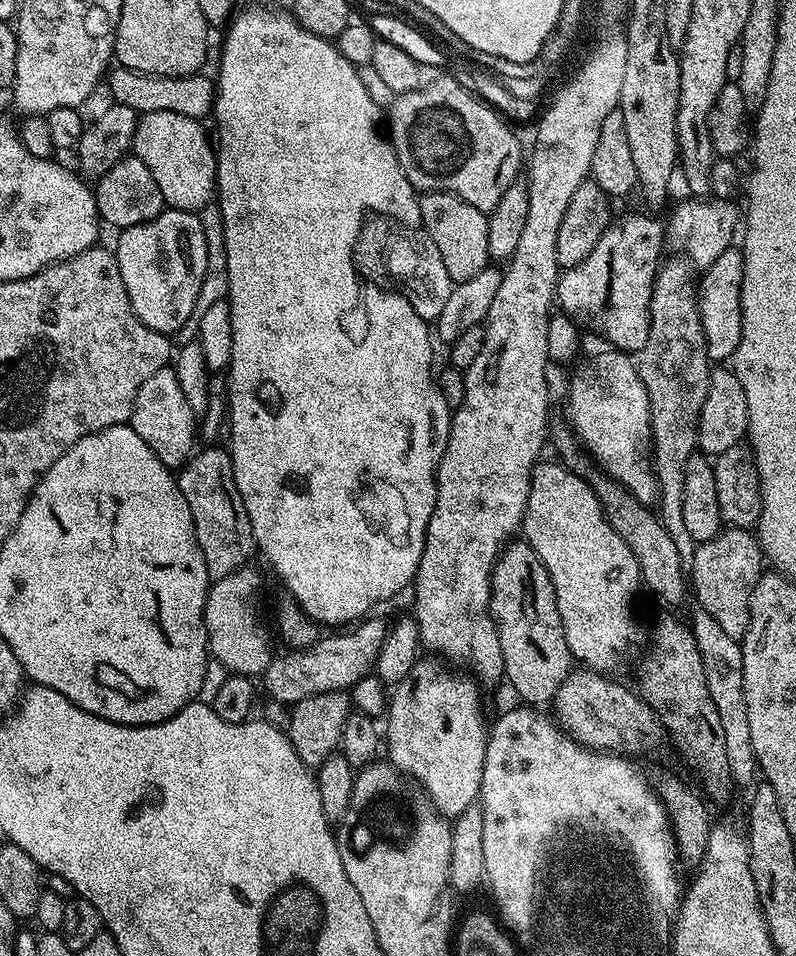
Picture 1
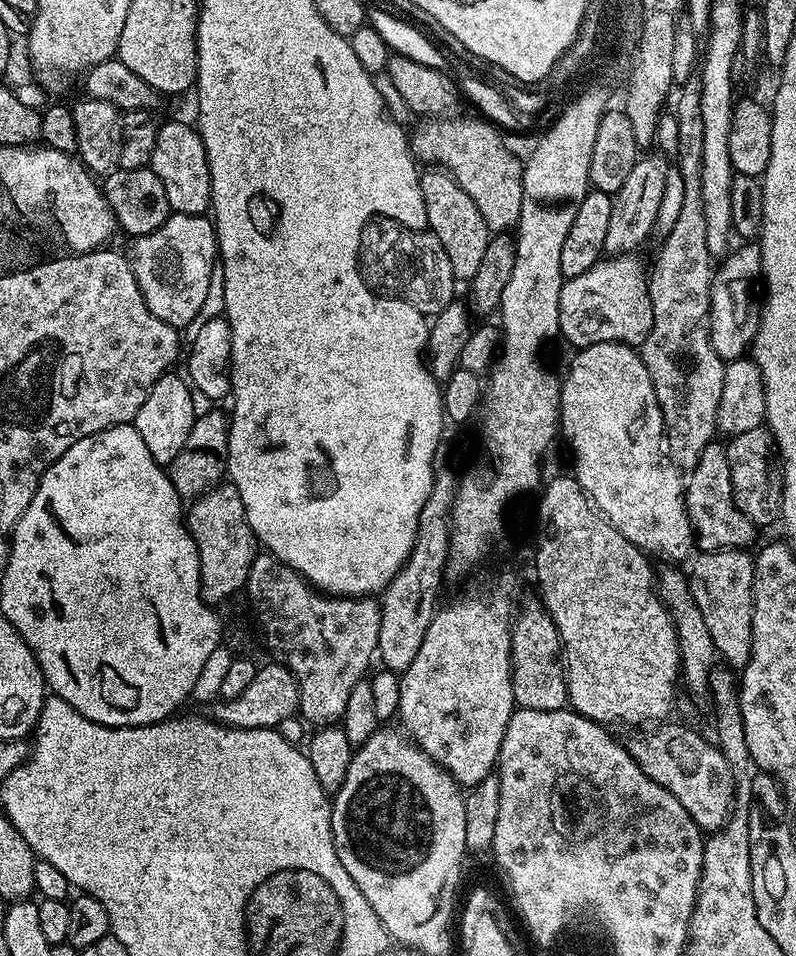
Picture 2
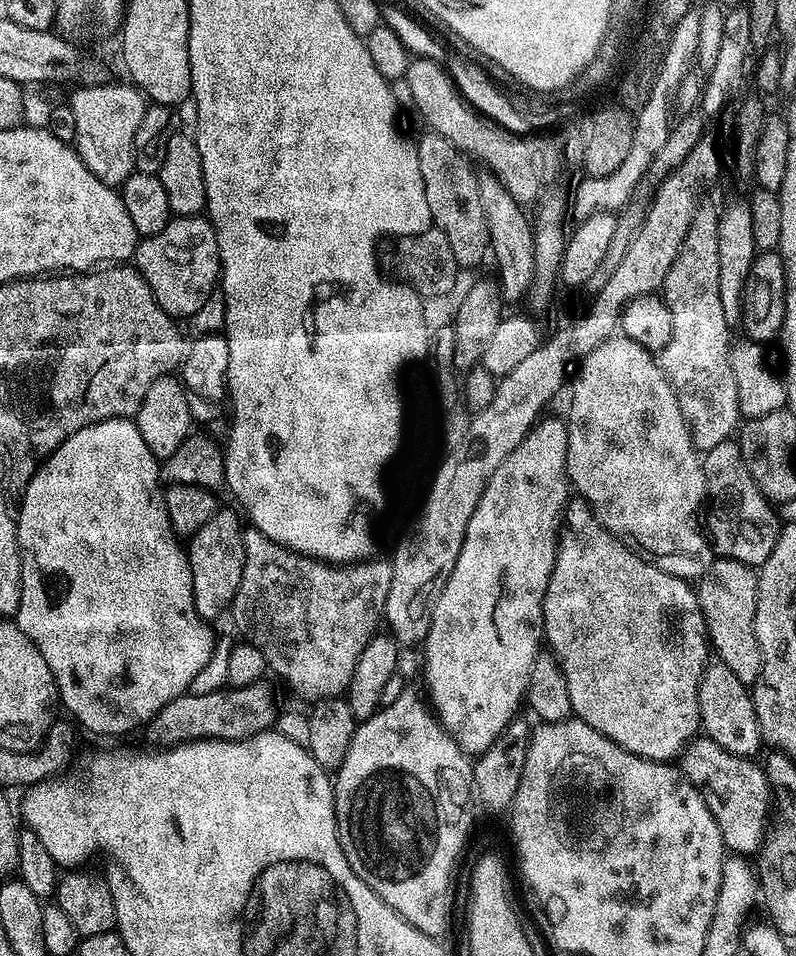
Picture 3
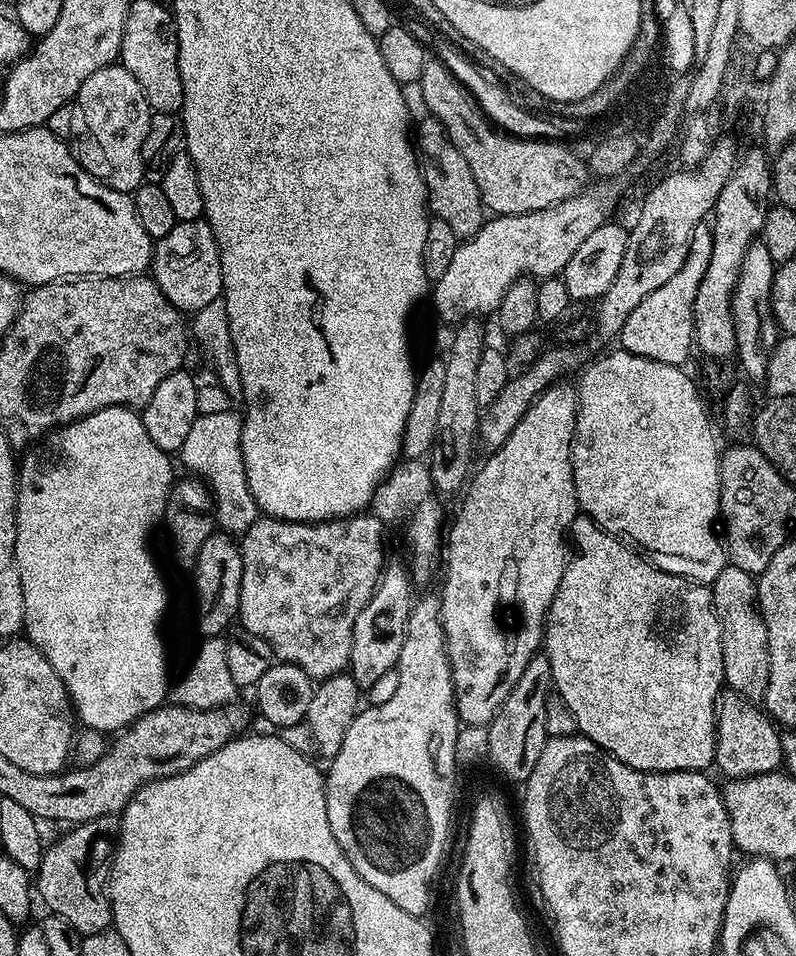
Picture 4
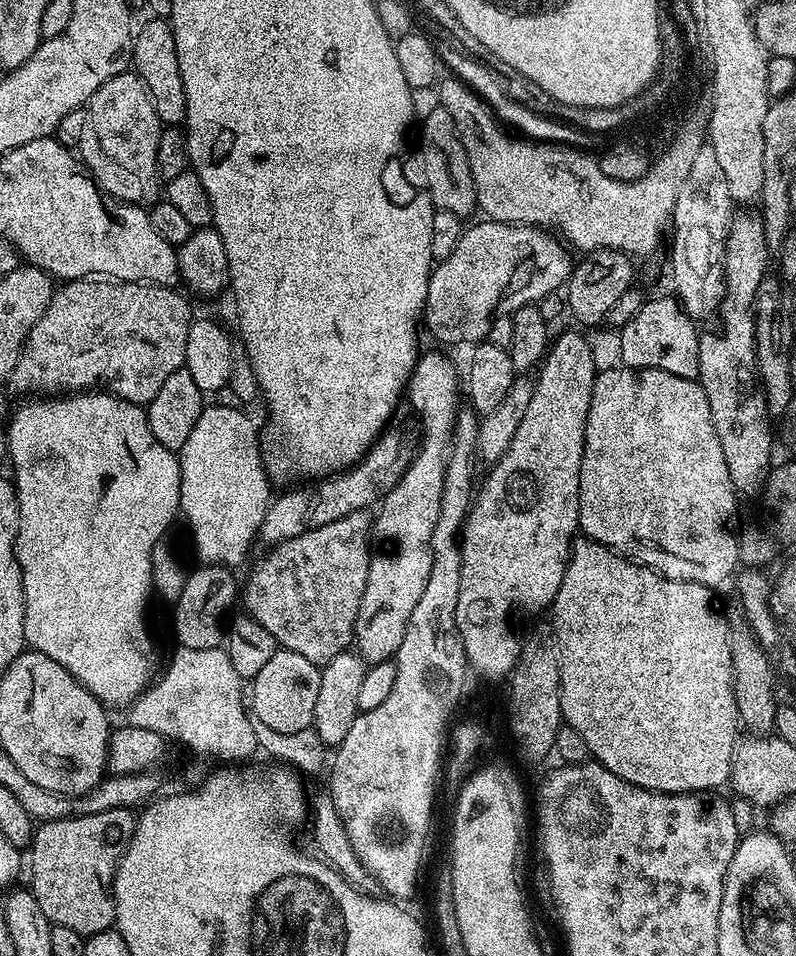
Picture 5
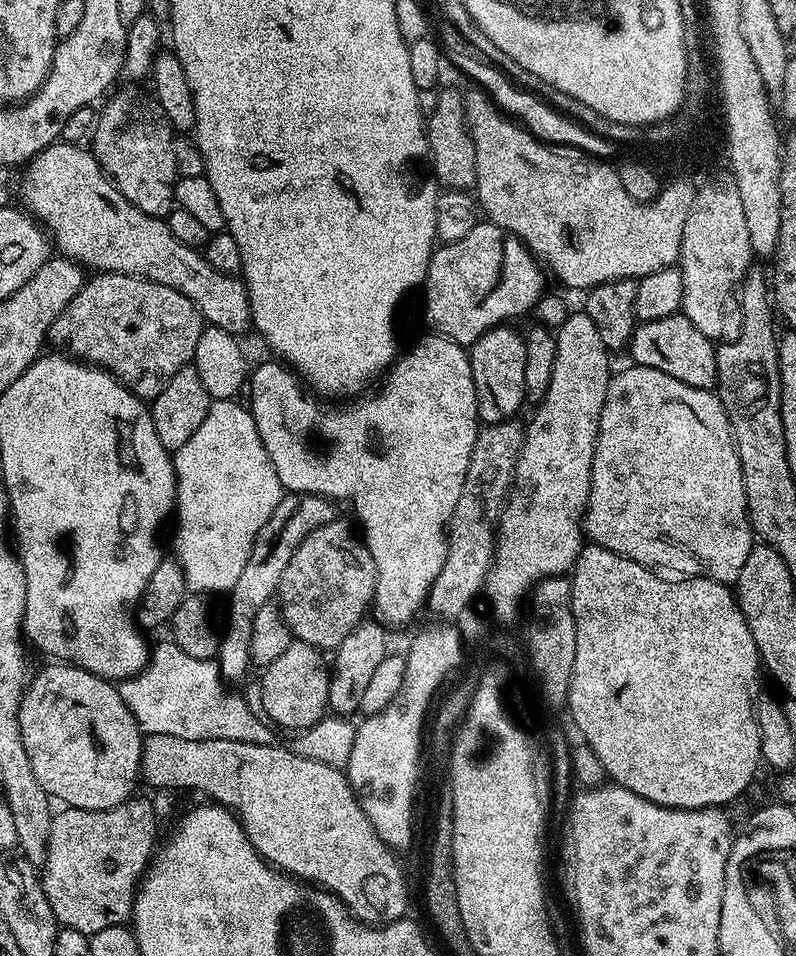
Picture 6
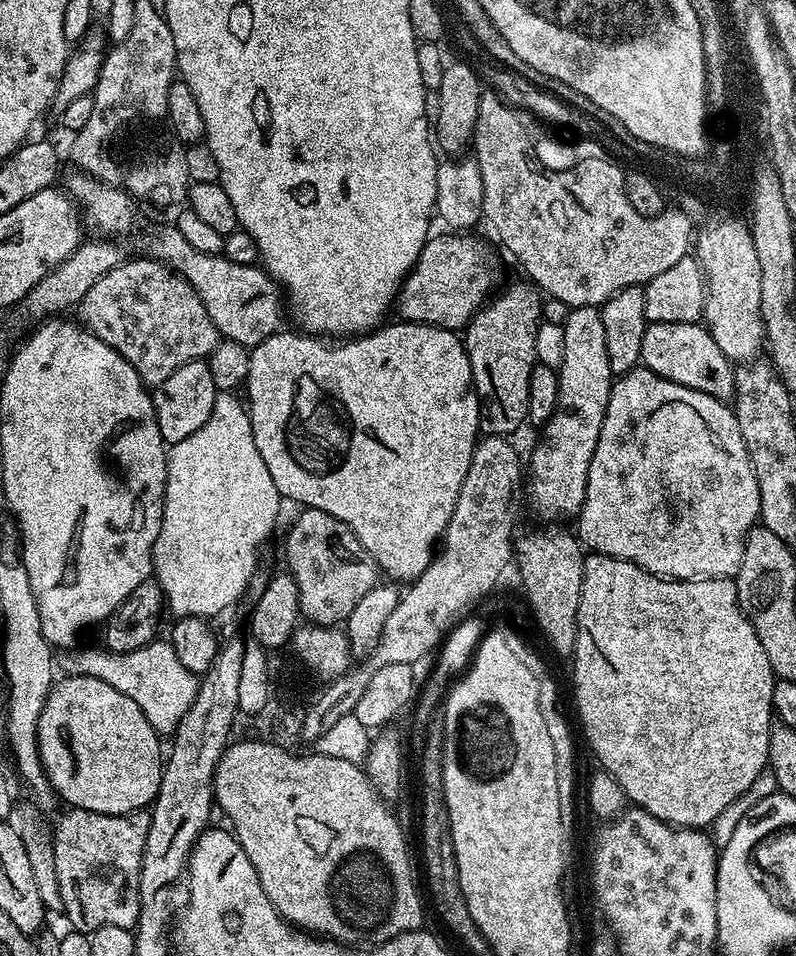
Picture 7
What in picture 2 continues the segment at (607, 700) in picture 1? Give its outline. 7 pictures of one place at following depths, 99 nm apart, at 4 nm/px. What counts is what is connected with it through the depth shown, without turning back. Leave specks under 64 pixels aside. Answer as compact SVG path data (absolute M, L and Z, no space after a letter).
M657 723L644 730L649 732L630 737L626 740L628 753L649 778L670 790L670 794L686 806L686 814L694 818L701 832L714 833L728 820L736 799L736 783L730 762L726 762L719 747L709 737L708 741L702 733L684 724L668 723Z

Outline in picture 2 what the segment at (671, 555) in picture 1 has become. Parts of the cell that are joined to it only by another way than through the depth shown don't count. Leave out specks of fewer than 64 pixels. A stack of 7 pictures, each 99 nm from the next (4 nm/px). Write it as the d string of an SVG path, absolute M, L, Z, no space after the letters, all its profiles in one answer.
M676 568L659 569L658 595L668 609L668 616L676 628L676 637L680 643L680 670L682 680L688 683L688 688L700 700L707 701L710 696L711 674L718 666L718 653L714 638L710 636L702 612L698 608L694 595L689 588L689 577Z

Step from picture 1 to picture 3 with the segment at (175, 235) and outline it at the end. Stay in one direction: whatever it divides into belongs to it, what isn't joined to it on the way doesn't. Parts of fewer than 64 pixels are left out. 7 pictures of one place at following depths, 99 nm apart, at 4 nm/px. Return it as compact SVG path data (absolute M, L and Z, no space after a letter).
M207 215L183 217L182 224L188 227L188 248L164 240L163 235L141 239L136 246L135 267L154 294L158 306L173 318L192 316L204 308L204 303L218 288L220 275L220 251L218 238Z

